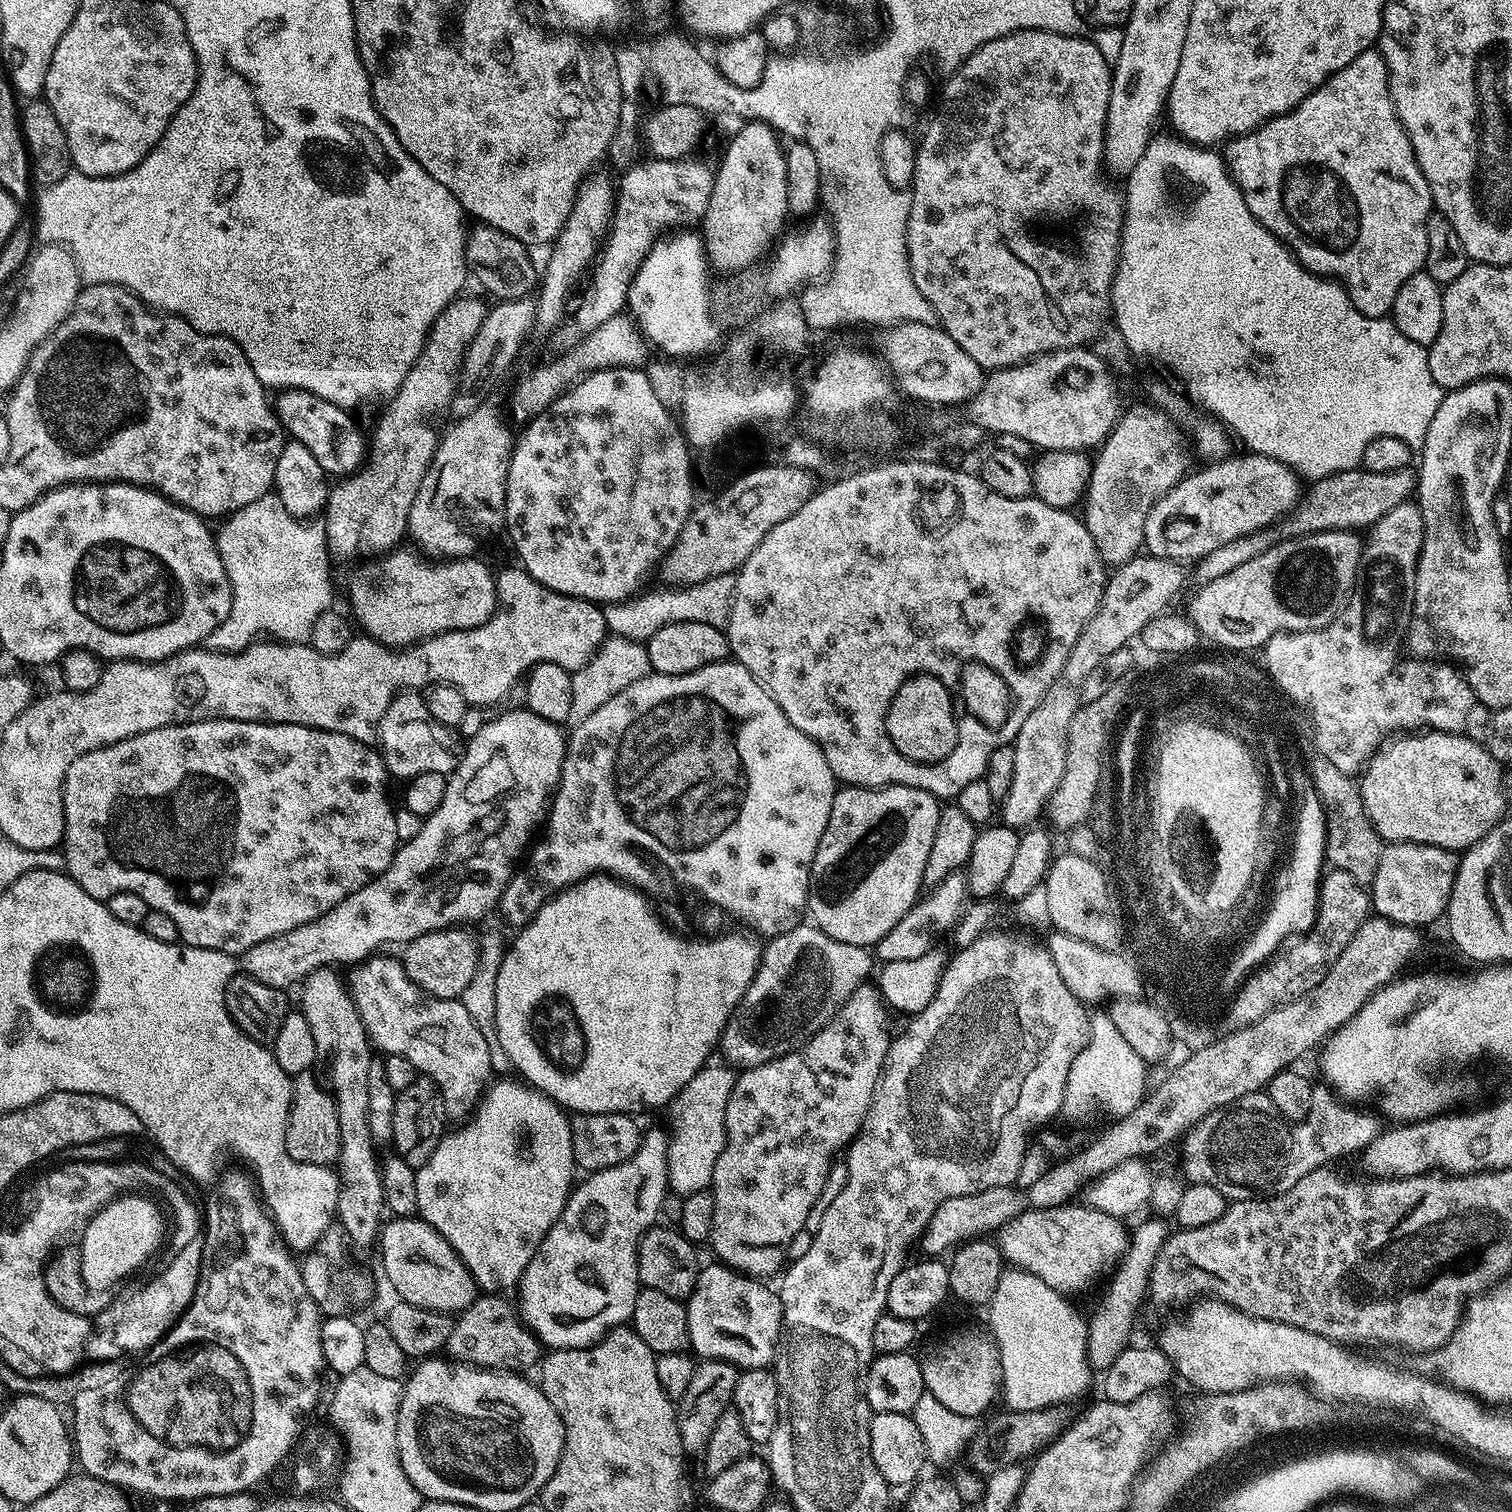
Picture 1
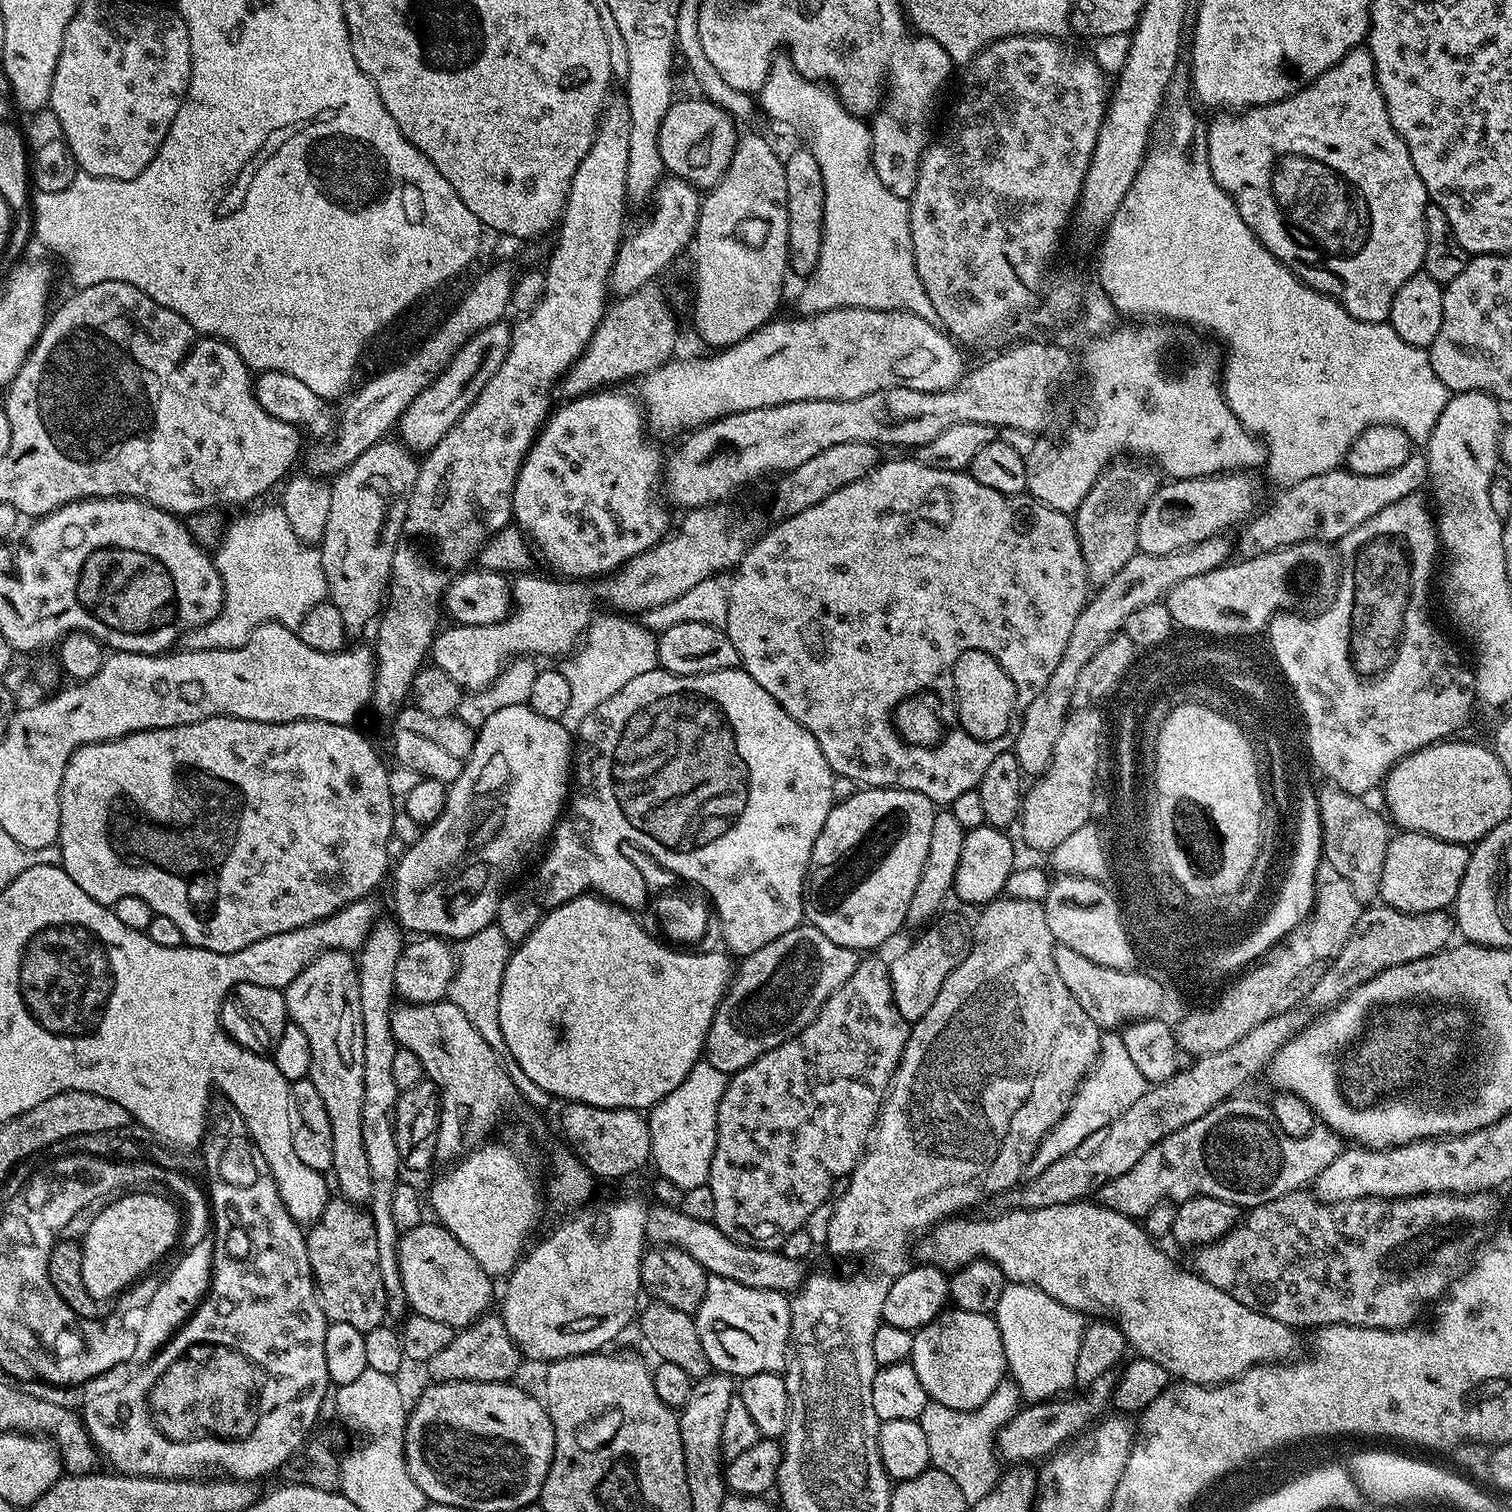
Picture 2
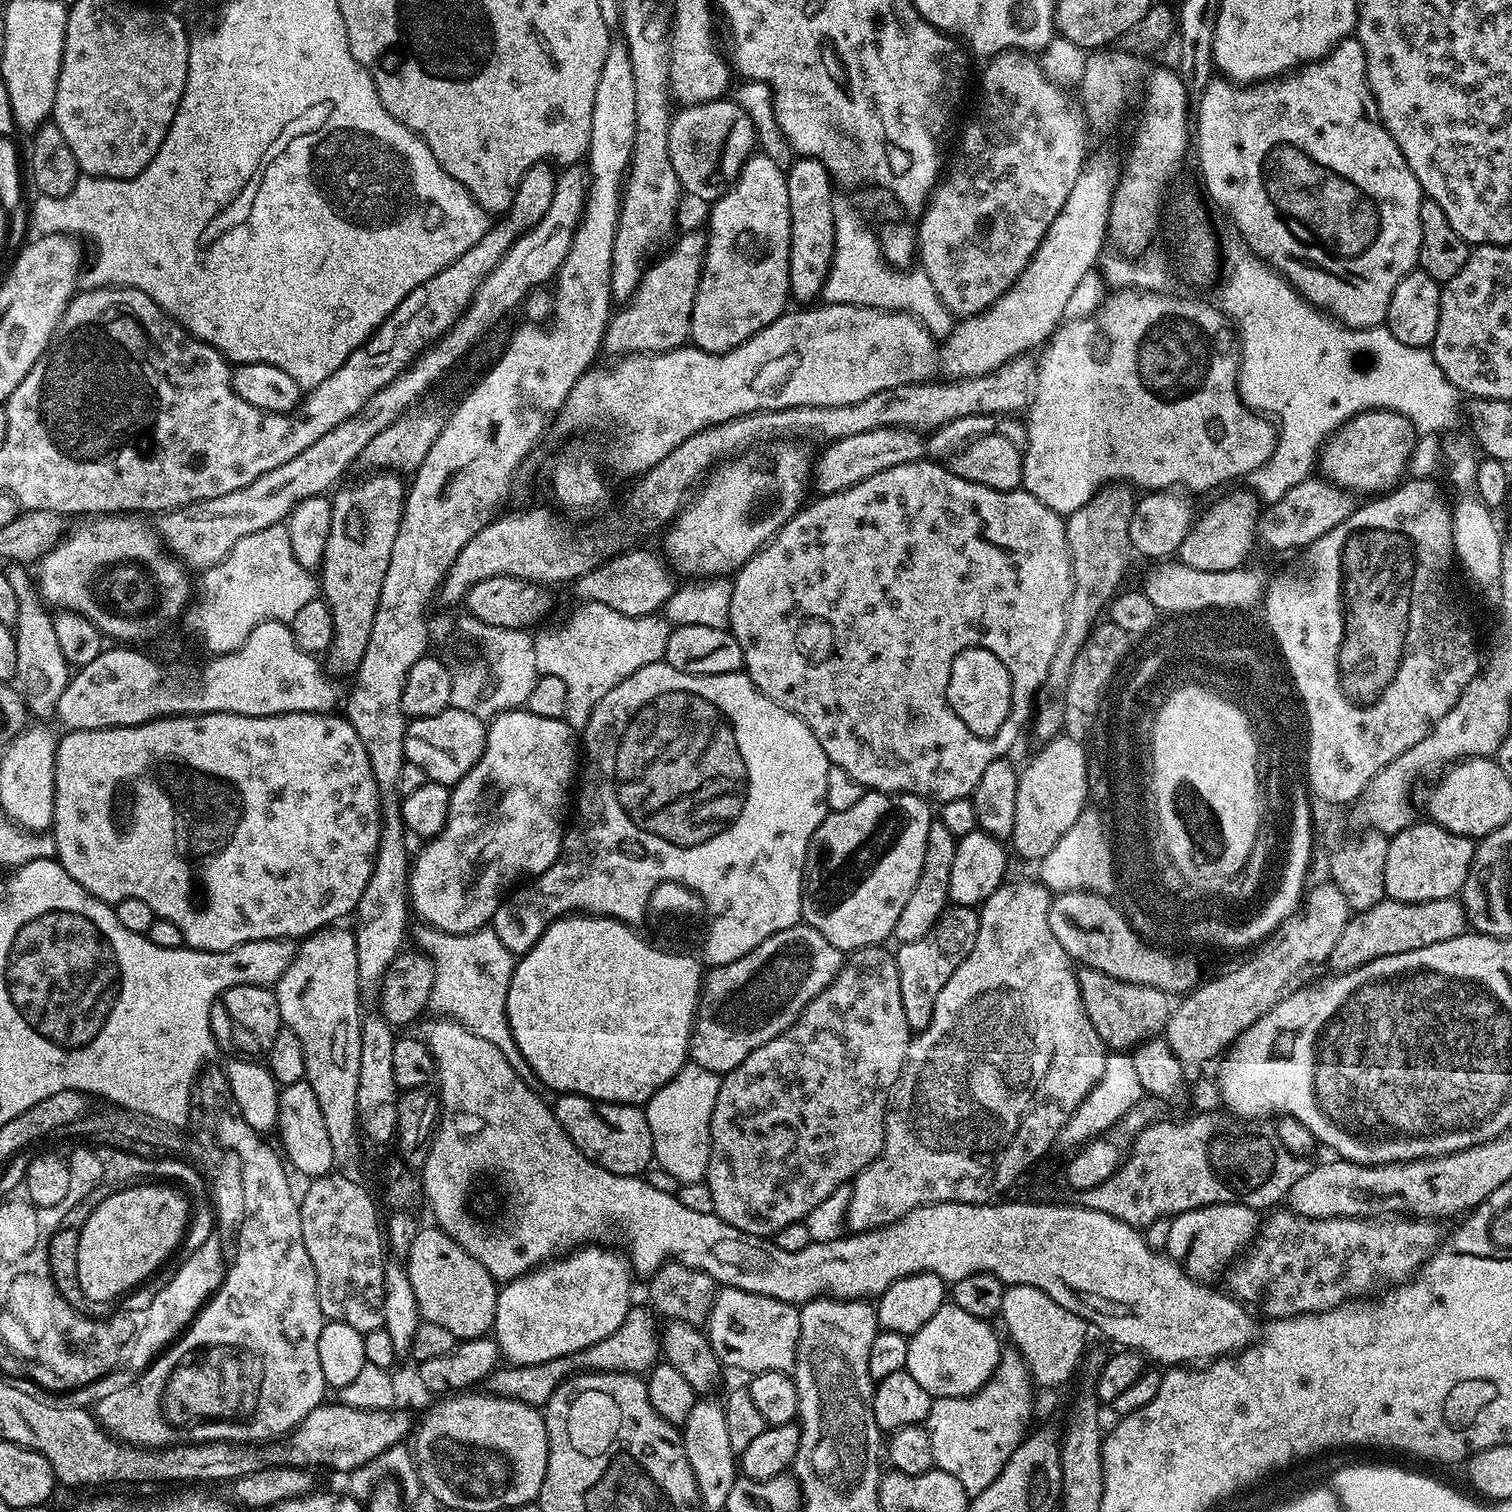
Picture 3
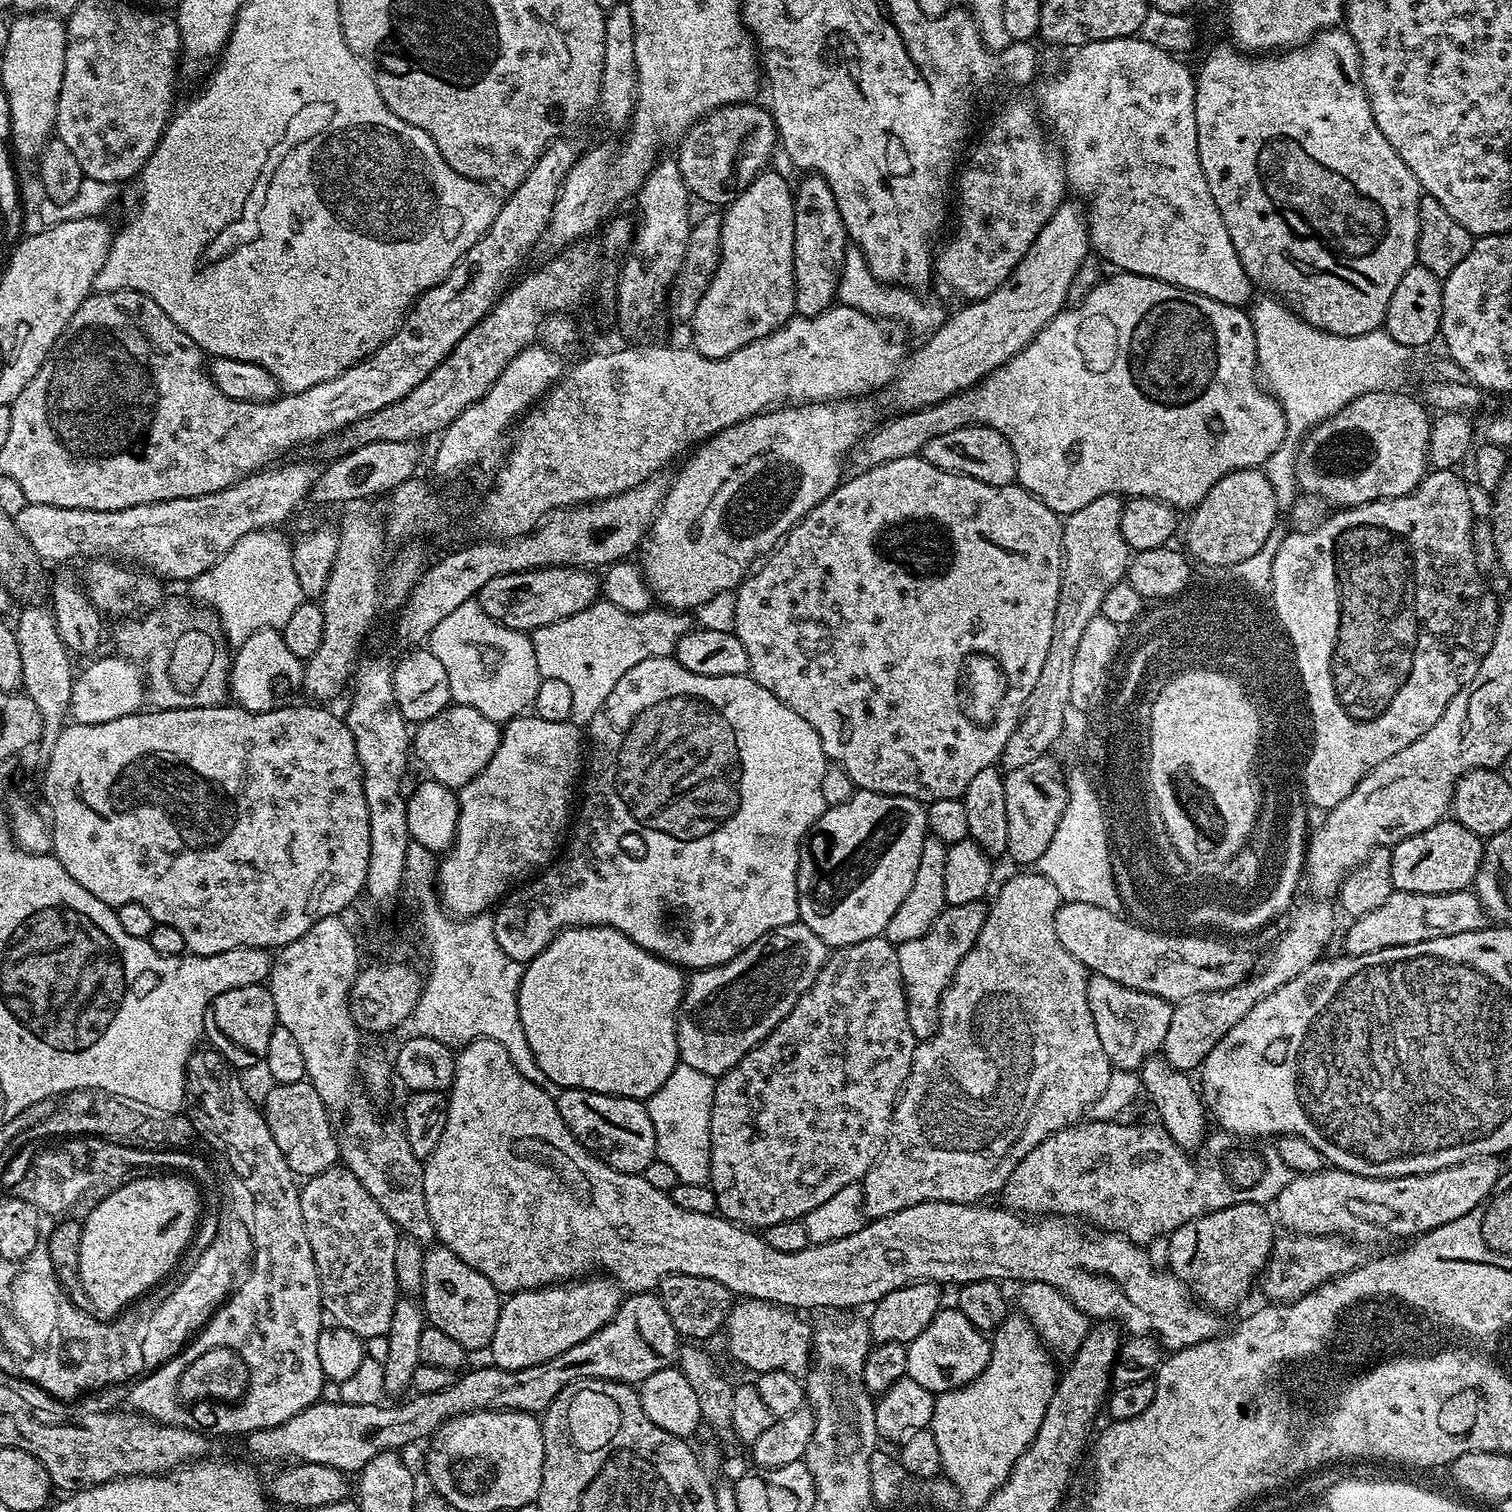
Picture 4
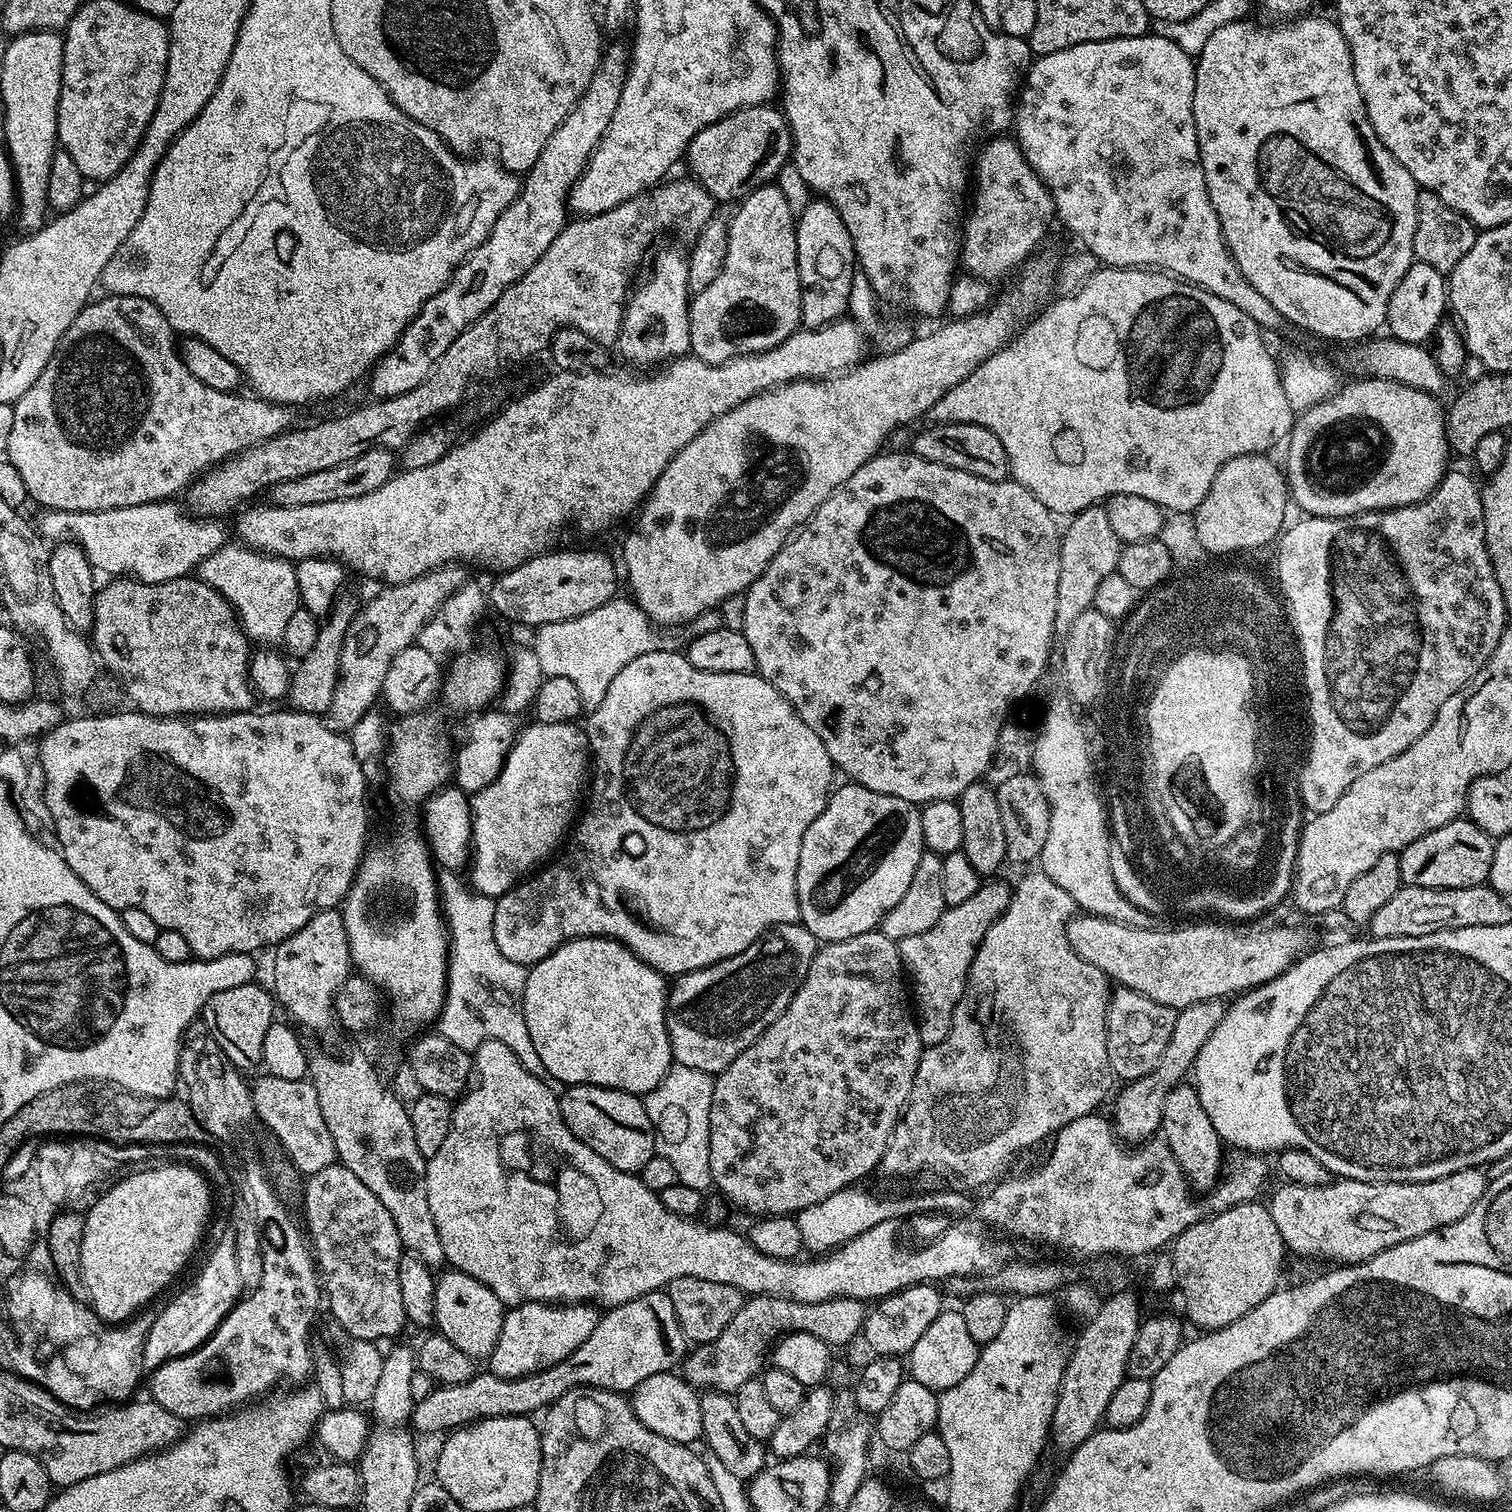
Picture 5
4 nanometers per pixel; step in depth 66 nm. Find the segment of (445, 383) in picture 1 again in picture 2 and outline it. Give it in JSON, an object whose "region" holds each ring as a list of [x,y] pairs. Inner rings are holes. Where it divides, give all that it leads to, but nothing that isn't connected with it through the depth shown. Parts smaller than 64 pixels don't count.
{"region":[[[385,438],[331,481],[330,515],[318,551],[326,574],[327,599],[342,610],[349,637],[356,638],[368,623],[371,625],[385,603],[394,550],[402,543],[404,519],[419,473],[420,464],[412,449],[399,439]]]}

